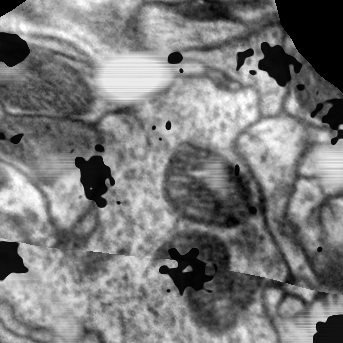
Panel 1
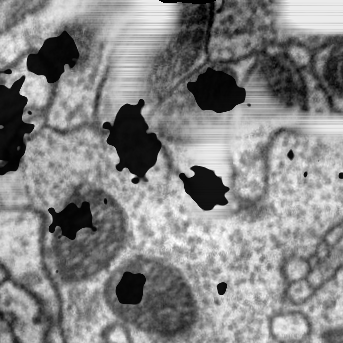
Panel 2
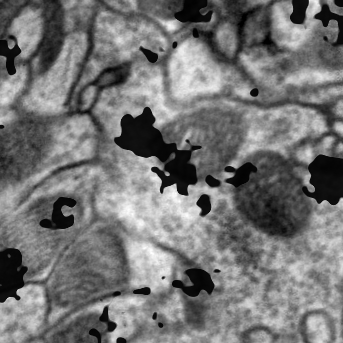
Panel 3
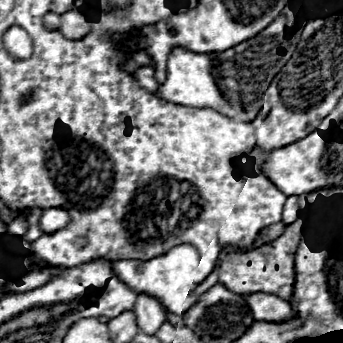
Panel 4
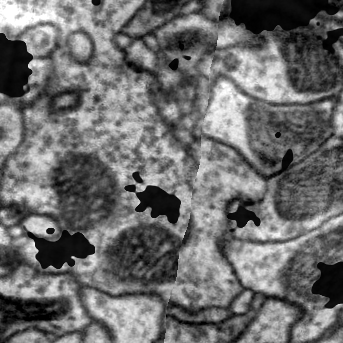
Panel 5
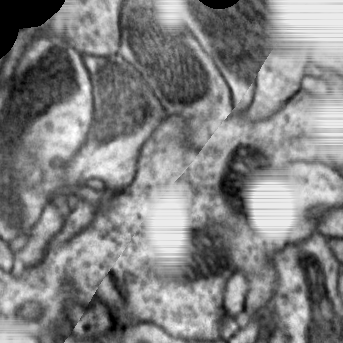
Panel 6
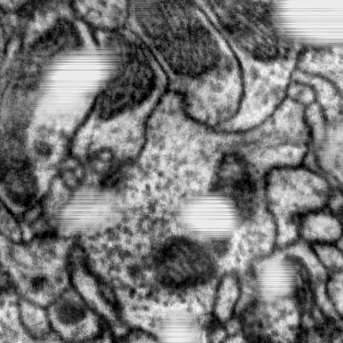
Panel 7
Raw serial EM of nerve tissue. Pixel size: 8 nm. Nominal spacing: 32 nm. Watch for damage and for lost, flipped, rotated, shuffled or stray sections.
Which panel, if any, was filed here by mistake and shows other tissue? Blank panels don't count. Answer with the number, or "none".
none

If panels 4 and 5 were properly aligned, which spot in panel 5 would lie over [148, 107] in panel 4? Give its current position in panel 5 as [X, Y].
[173, 158]

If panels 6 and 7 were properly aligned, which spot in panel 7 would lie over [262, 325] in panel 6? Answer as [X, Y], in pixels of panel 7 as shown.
[250, 332]

